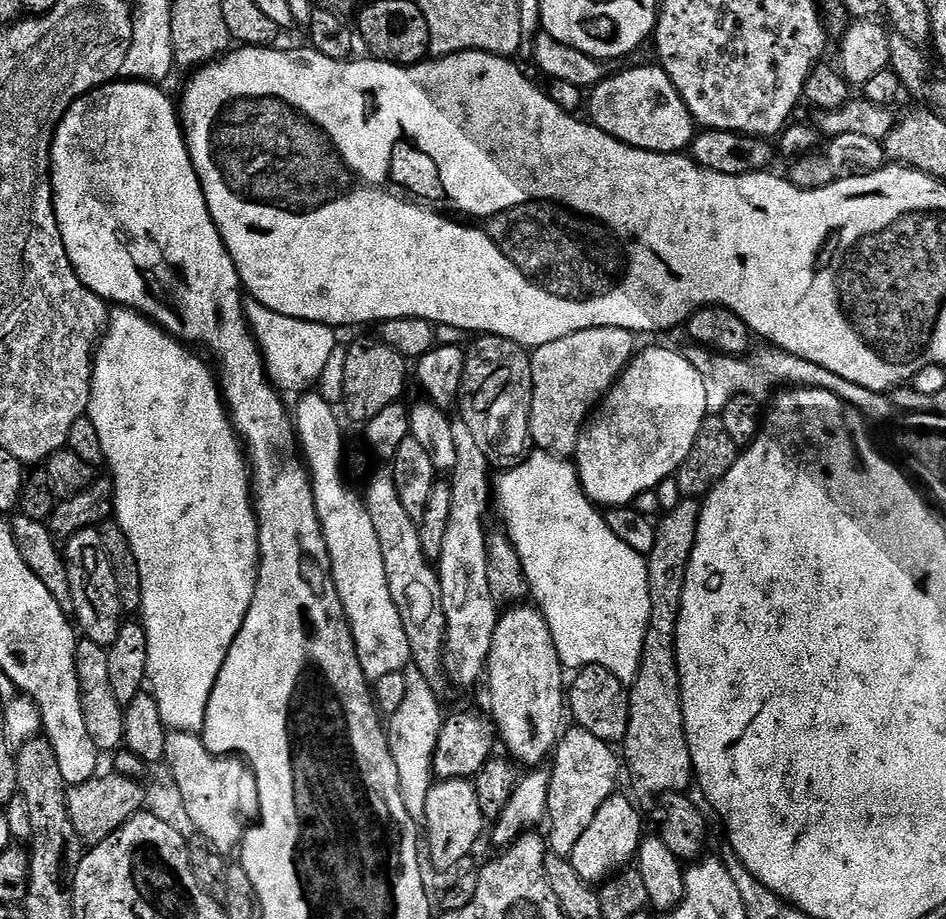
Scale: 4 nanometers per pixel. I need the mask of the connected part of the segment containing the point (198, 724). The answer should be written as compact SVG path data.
M113 307L94 353L92 393L88 399L86 414L90 422L94 422L94 430L98 430L98 439L102 441L104 464L112 471L110 479L112 487L116 489L114 520L120 524L122 532L129 539L130 548L141 570L140 612L148 639L147 683L158 702L158 714L165 728L172 732L200 734L204 731L206 706L210 702L214 682L226 662L226 654L234 638L238 638L238 630L242 630L242 622L254 598L260 562L260 530L256 523L254 500L250 495L250 468L246 463L246 456L242 451L242 444L237 437L236 429L232 426L230 413L224 403L217 377L213 369L209 365L208 369L192 352L195 351L191 347L175 340L156 321L148 319L141 312L135 312L132 308Z

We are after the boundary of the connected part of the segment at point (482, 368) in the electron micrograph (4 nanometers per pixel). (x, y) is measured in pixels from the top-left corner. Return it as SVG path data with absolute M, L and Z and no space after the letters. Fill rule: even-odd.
M480 334L473 340L476 341L466 348L458 416L470 426L470 434L474 434L474 442L478 442L482 454L493 465L507 465L519 461L530 448L532 358L521 345L501 336Z

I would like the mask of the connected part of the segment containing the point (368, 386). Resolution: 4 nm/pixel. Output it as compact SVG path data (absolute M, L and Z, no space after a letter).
M366 338L356 341L347 347L346 368L344 370L343 407L350 419L366 424L378 416L382 410L397 403L406 386L407 357L391 350L390 346L381 343L378 338Z

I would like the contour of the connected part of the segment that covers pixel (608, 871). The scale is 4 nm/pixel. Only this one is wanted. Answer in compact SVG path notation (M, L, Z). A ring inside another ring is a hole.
M613 794L594 814L594 822L586 826L586 834L578 838L578 844L569 856L575 873L583 881L591 884L603 883L616 871L627 867L639 852L642 833L640 833L640 812L621 794Z

